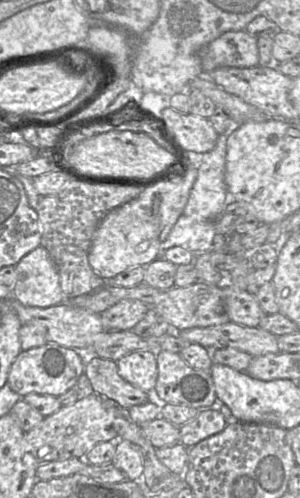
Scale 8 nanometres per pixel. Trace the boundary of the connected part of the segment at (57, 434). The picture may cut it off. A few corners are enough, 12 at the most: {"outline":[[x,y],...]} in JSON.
{"outline":[[95,393],[24,432],[38,464],[84,459],[119,440]]}

